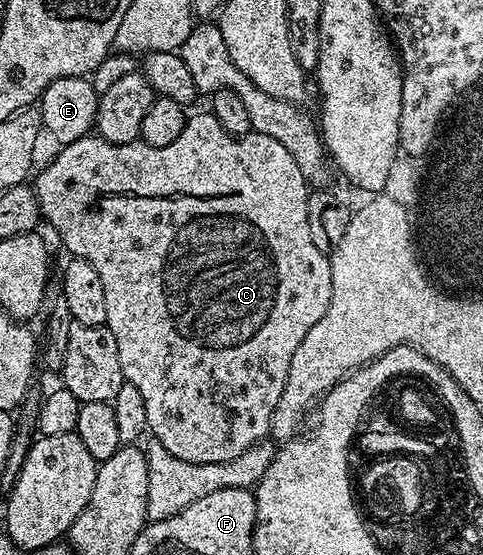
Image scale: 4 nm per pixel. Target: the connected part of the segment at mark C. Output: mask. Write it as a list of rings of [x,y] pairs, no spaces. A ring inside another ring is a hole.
[[[209,112],[192,113],[187,119],[185,128],[181,128],[181,136],[177,136],[177,140],[173,140],[173,144],[165,144],[165,148],[153,148],[142,140],[136,140],[129,144],[113,144],[98,136],[86,136],[73,140],[59,151],[61,151],[60,154],[39,175],[37,175],[38,173],[34,175],[35,182],[33,178],[33,189],[39,201],[39,212],[45,222],[48,222],[59,233],[64,248],[68,250],[66,253],[70,257],[80,258],[93,264],[97,276],[101,276],[101,284],[105,284],[105,316],[107,317],[105,325],[113,332],[113,336],[117,340],[117,357],[121,359],[123,381],[133,384],[133,388],[137,388],[137,392],[141,392],[141,397],[145,400],[145,416],[150,437],[162,444],[169,452],[173,452],[173,456],[177,456],[177,460],[189,460],[189,464],[217,464],[225,460],[233,460],[233,456],[241,456],[245,452],[245,448],[249,448],[254,442],[264,441],[268,437],[273,408],[277,408],[277,400],[281,400],[281,392],[285,392],[285,384],[289,380],[289,364],[293,364],[293,352],[297,352],[301,340],[305,340],[305,336],[309,333],[309,328],[313,328],[313,324],[317,324],[317,320],[321,320],[321,316],[325,316],[325,308],[329,308],[329,296],[333,292],[331,259],[321,252],[321,248],[317,248],[317,244],[313,244],[310,236],[309,212],[307,211],[309,187],[302,178],[292,153],[280,141],[271,136],[252,132],[244,134],[241,138],[235,138],[229,132],[225,132],[225,128],[221,128],[221,124],[217,124],[217,120]]]

